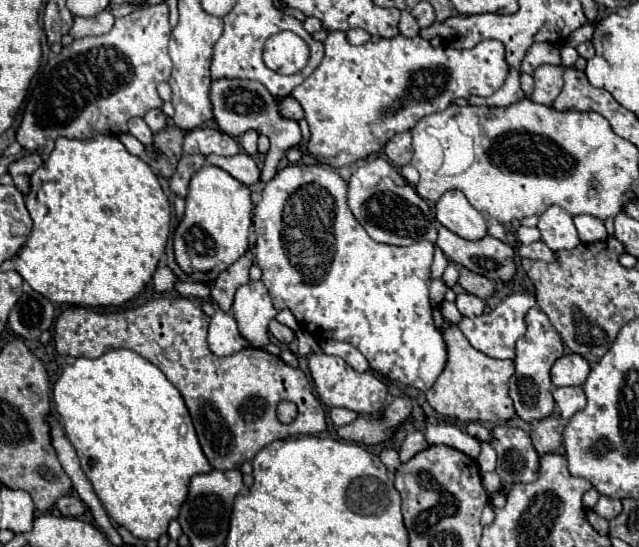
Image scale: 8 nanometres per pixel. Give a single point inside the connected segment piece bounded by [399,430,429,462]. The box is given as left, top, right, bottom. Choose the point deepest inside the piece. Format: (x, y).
(415, 442)

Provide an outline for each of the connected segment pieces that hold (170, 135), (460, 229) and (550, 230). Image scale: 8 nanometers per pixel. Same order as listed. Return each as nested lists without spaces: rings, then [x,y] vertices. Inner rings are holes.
[[[167,126],[153,134],[153,144],[145,148],[145,156],[153,172],[169,178],[177,162],[181,158],[181,146],[183,146],[183,130],[177,126]]]
[[[459,190],[445,192],[435,204],[437,220],[453,234],[465,240],[481,240],[487,234],[487,222]]]
[[[549,206],[545,214],[541,214],[537,228],[541,232],[541,240],[551,250],[571,250],[581,242],[571,214],[561,206]]]

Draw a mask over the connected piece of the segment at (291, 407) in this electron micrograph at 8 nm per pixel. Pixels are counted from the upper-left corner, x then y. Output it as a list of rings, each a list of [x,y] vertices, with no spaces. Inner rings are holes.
[[[283,400],[283,402],[277,406],[277,418],[279,418],[283,424],[291,424],[291,422],[297,418],[297,406],[295,406],[293,402]]]

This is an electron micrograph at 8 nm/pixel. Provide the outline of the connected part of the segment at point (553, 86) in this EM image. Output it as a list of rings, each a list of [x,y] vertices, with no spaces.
[[[549,64],[539,66],[533,72],[533,80],[535,80],[535,90],[529,98],[537,104],[551,106],[563,86],[563,66],[549,66]]]

